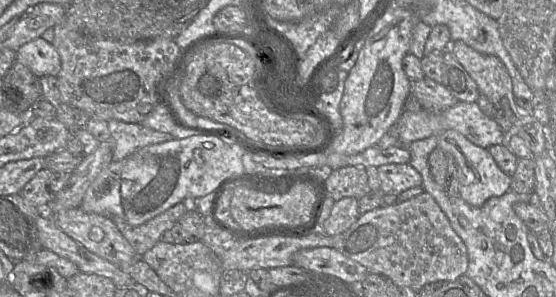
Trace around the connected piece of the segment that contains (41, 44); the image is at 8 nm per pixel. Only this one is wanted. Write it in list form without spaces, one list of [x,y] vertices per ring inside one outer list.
[[[41,37],[20,46],[16,51],[16,61],[39,78],[46,75],[56,77],[61,70],[59,53],[52,43]]]

